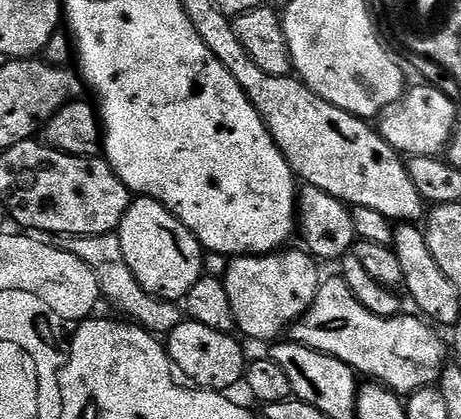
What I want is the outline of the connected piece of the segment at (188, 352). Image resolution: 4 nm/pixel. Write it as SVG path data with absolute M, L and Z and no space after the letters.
M184 319L165 337L165 347L172 365L180 373L188 376L190 383L197 388L205 388L212 392L226 393L235 383L244 379L249 363L249 356L243 353L236 337L229 332L209 330L209 326L201 326L201 322Z

